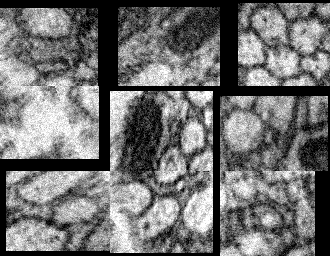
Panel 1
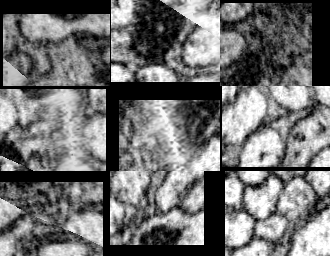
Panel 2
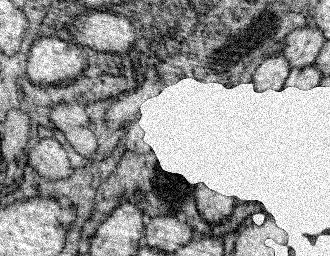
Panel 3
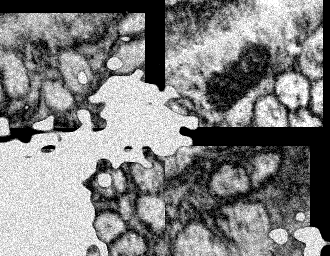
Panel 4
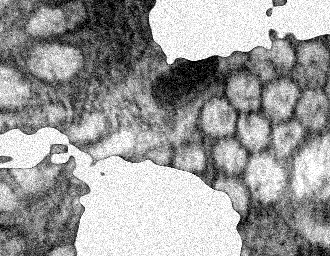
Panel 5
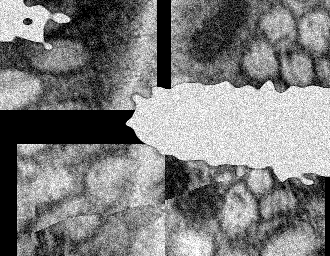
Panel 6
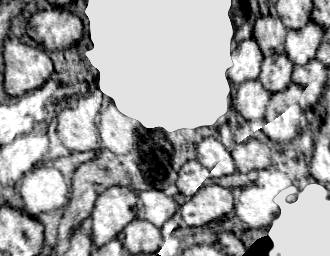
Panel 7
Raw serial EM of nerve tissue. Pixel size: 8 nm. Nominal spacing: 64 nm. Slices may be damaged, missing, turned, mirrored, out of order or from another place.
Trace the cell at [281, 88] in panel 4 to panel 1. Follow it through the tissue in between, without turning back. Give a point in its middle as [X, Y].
[270, 25]

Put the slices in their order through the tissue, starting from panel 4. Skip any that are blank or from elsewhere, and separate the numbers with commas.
4, 5, 3, 6, 1, 7, 2

